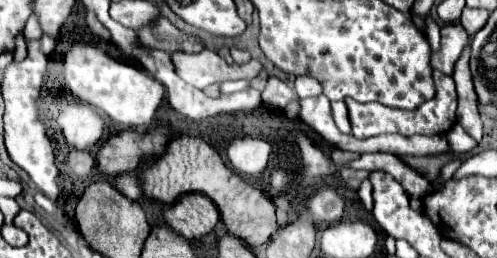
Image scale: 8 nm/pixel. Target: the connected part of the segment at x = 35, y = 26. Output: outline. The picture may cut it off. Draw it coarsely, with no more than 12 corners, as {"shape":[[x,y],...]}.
{"shape":[[34,16],[29,17],[23,33],[26,44],[41,35]]}

